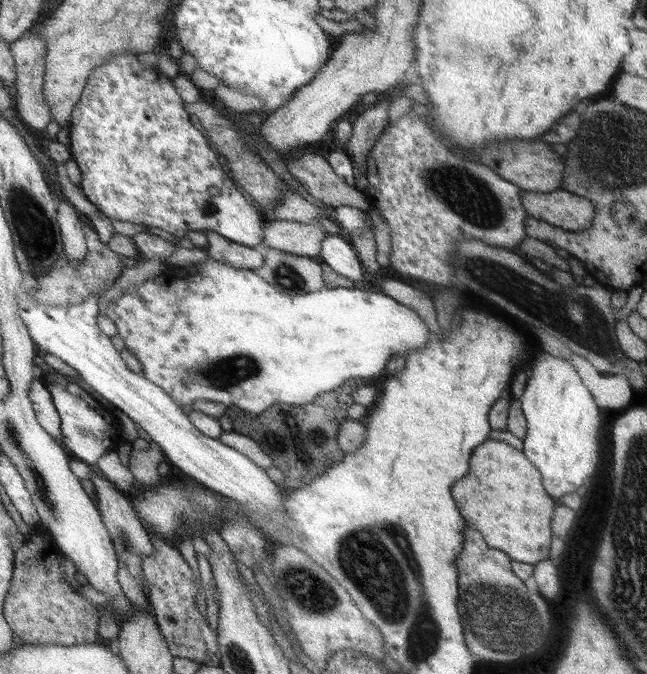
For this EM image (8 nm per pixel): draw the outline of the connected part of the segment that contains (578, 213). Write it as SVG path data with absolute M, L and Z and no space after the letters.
M563 189L553 193L522 190L522 203L529 216L566 231L583 231L595 222L596 210L592 202Z

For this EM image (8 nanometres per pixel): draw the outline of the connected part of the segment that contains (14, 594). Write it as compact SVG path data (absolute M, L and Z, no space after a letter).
M43 526L35 528L40 532L39 536L31 536L26 539L24 546L16 550L14 578L12 578L11 588L8 591L6 602L3 604L3 616L7 624L11 626L17 642L32 645L88 645L97 643L98 620L100 614L96 612L96 605L90 600L82 597L80 590L72 587L65 577L63 569L64 556L59 548L58 542L51 533L45 531Z

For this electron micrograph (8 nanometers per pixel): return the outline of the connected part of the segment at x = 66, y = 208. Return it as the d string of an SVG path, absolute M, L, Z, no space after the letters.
M57 196L57 200L60 200L59 220L63 227L65 261L70 262L70 265L80 267L80 262L83 262L83 258L86 256L86 252L88 252L86 239L84 238L84 232L82 230L83 222L80 220L78 212L74 210L74 206L72 206L72 204L70 204L70 202L68 202L64 196L61 197L62 198L59 199Z

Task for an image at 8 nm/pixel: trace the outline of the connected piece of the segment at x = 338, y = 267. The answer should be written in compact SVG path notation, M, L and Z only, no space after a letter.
M330 234L324 237L321 244L320 258L336 273L346 276L353 282L364 279L363 266L359 260L358 252L346 237Z

